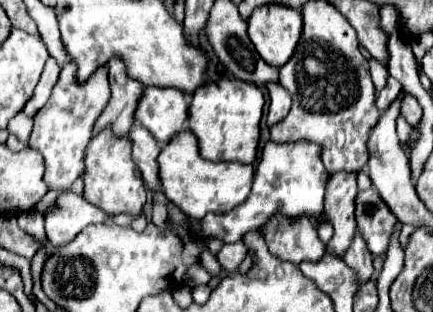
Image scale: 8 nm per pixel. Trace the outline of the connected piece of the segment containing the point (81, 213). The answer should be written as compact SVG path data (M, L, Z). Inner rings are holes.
M63 192L55 200L55 208L45 214L45 232L51 246L67 244L89 224L109 222L101 210L85 202L75 192Z

